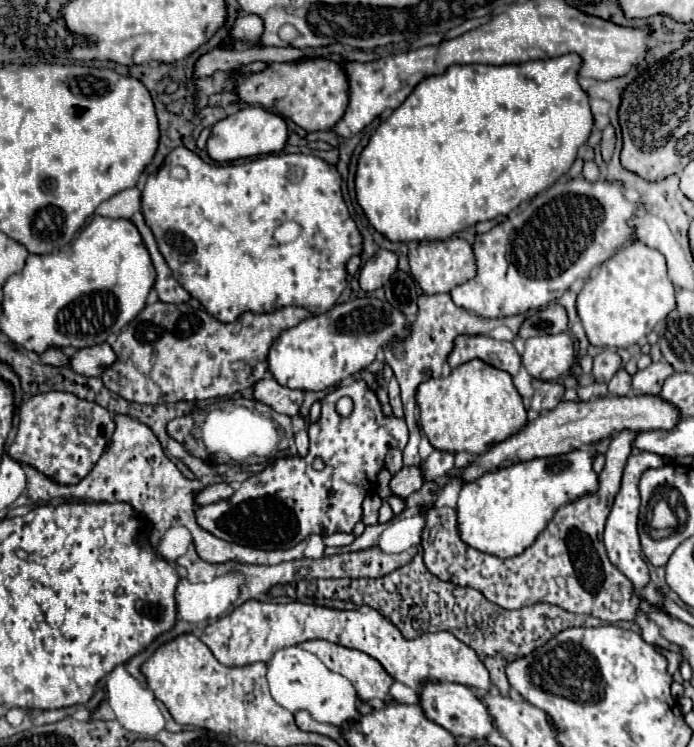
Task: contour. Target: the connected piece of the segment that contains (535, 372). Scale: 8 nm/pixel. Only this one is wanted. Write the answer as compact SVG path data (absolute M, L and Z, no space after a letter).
M566 332L554 336L534 336L526 340L522 364L536 380L552 382L572 366L574 344Z

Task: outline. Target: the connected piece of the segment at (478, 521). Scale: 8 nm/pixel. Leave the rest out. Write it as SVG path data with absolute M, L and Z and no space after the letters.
M572 450L564 454L564 468L552 458L518 462L496 472L486 472L470 484L462 484L458 498L460 536L472 548L510 558L522 554L552 520L554 512L598 490L598 474L592 468L596 452Z

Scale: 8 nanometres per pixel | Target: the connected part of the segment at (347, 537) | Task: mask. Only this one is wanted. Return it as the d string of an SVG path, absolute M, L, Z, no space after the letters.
M338 532L338 534L324 534L322 536L322 542L326 546L348 546L352 540L354 540L352 534L342 534L342 532Z

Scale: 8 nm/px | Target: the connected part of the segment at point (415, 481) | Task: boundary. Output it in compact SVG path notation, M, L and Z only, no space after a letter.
M404 466L402 470L398 470L392 480L390 480L390 492L394 496L400 496L400 498L406 498L410 496L412 492L420 490L424 484L422 480L422 472L418 466Z

